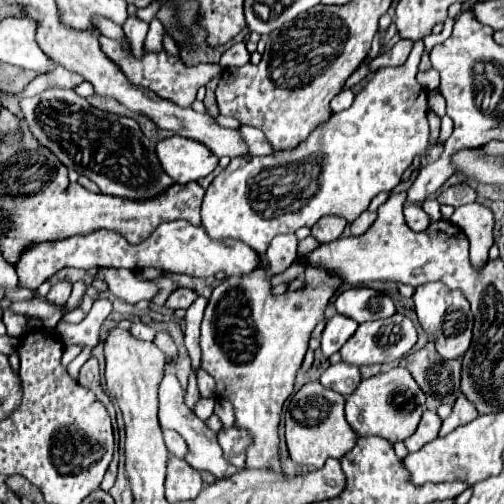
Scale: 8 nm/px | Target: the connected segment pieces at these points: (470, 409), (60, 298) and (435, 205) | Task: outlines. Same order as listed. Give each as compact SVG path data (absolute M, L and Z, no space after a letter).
M460 395L460 397L456 399L456 403L454 403L452 413L442 421L442 427L440 427L438 437L448 435L452 429L456 429L456 427L460 427L460 425L464 425L464 423L470 423L470 421L476 419L476 417L478 417L478 411L474 409L474 405L472 405L464 395Z
M60 281L56 285L52 285L50 293L46 295L46 299L54 305L64 305L70 297L70 291L72 291L72 283L70 281Z
M427 199L422 205L424 211L430 216L432 222L442 219L440 204L436 199Z

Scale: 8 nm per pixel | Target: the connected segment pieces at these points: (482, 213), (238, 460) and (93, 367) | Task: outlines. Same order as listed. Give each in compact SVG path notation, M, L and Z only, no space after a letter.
M468 204L455 209L450 221L458 225L470 241L470 261L482 267L494 243L494 215L489 208Z
M222 429L218 433L218 441L220 447L224 451L224 459L232 465L236 465L238 469L246 469L244 465L244 453L248 449L248 433L244 433L244 429Z
M90 357L90 359L86 361L86 365L82 365L80 375L78 375L78 383L80 383L80 385L84 385L84 387L88 387L88 389L92 389L92 391L96 393L96 397L106 405L106 409L114 415L114 405L112 405L110 397L104 393L102 383L100 383L100 375L98 375L98 361L96 361L96 357Z

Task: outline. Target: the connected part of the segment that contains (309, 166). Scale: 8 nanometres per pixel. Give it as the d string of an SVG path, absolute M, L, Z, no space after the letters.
M416 41L402 67L380 67L368 81L368 85L356 95L352 107L334 113L330 121L316 127L308 141L300 143L296 149L278 151L268 157L232 159L230 165L218 177L214 177L214 181L206 189L202 217L208 235L212 239L240 239L256 249L256 253L266 253L270 241L276 235L294 233L300 227L312 227L324 215L340 215L348 223L352 223L362 211L368 209L370 201L378 193L392 191L400 183L402 173L412 165L416 155L420 155L422 165L428 165L430 161L440 157L444 147L438 141L430 149L430 157L426 157L430 137L426 119L428 97L426 89L416 81L422 51L424 43Z

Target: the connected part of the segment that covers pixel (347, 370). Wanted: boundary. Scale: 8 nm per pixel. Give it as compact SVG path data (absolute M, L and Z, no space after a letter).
M340 361L336 365L330 365L322 377L320 383L328 389L334 389L338 393L342 393L344 397L348 397L350 393L354 393L354 389L358 387L358 383L362 381L360 377L360 369L356 365L348 365L346 361Z

